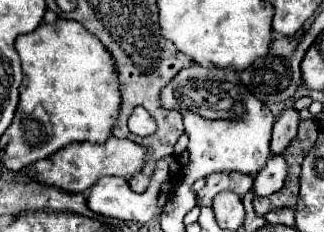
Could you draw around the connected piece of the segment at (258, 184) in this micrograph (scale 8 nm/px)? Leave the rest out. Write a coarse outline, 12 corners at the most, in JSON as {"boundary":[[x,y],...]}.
{"boundary":[[270,156],[258,172],[252,192],[268,196],[278,192],[286,180],[286,160]]}

